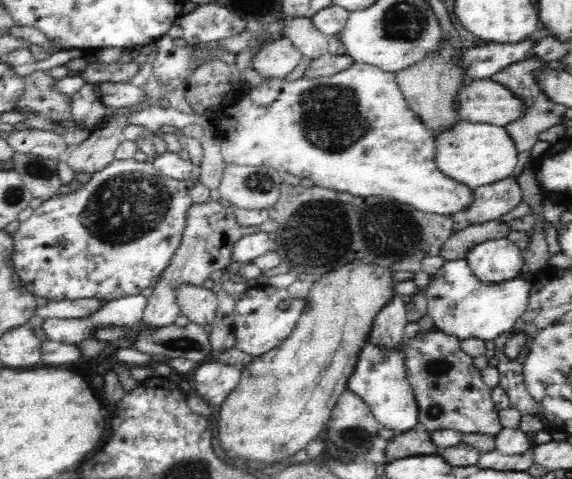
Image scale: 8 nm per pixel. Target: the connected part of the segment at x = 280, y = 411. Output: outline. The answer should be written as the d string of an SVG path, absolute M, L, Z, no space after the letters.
M362 261L328 270L323 276L311 282L306 309L299 315L294 329L277 345L262 355L256 356L243 370L241 378L230 395L219 405L218 443L222 451L238 460L280 463L311 441L322 438L326 422L338 403L354 367L362 345L368 341L374 317L386 309L398 295L392 272L388 267Z

